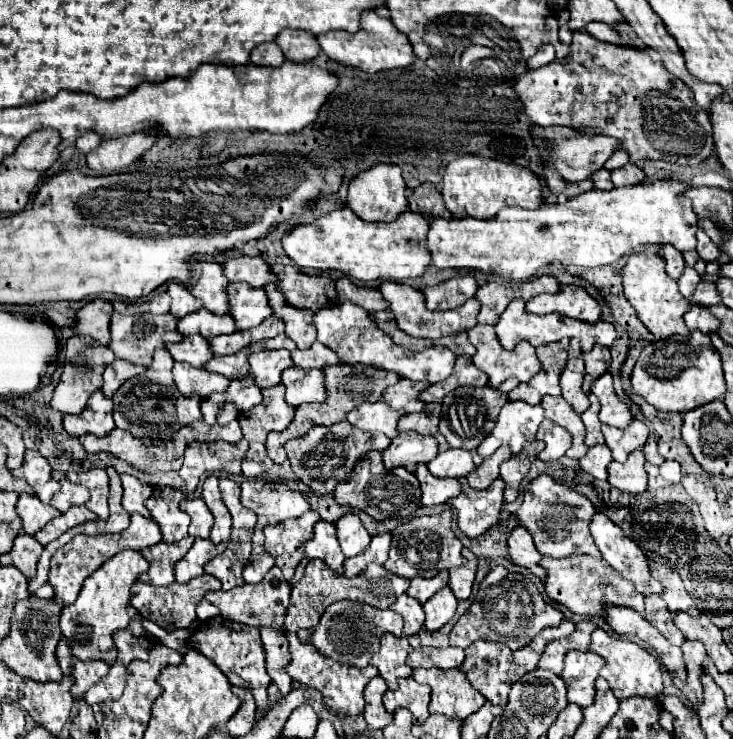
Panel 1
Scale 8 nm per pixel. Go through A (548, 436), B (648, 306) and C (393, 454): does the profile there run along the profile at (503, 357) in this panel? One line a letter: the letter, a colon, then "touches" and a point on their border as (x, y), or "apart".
A: apart
B: apart
C: apart

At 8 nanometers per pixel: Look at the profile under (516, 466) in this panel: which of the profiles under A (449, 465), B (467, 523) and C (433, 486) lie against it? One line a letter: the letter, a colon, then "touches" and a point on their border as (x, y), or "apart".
A: apart
B: touches (504, 487)
C: apart

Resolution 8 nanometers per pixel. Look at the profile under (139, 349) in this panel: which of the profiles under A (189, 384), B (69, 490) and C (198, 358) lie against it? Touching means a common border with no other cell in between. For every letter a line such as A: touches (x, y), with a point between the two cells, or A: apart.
A: apart
B: apart
C: touches (173, 342)

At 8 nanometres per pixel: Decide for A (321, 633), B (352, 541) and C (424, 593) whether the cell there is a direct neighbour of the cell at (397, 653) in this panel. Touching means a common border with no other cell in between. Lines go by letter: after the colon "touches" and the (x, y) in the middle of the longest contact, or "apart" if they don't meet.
A: touches (379, 642)
B: apart
C: apart

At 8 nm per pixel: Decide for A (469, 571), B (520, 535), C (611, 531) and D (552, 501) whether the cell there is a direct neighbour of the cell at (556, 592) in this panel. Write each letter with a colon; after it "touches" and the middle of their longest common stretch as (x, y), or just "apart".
A: apart
B: touches (544, 568)
C: touches (623, 576)
D: touches (572, 556)

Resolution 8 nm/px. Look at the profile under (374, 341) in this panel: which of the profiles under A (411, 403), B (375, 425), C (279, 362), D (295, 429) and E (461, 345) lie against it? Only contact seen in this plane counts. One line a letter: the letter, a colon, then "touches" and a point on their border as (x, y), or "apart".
A: touches (414, 380)
B: apart
C: apart
D: touches (371, 366)
E: touches (448, 349)

